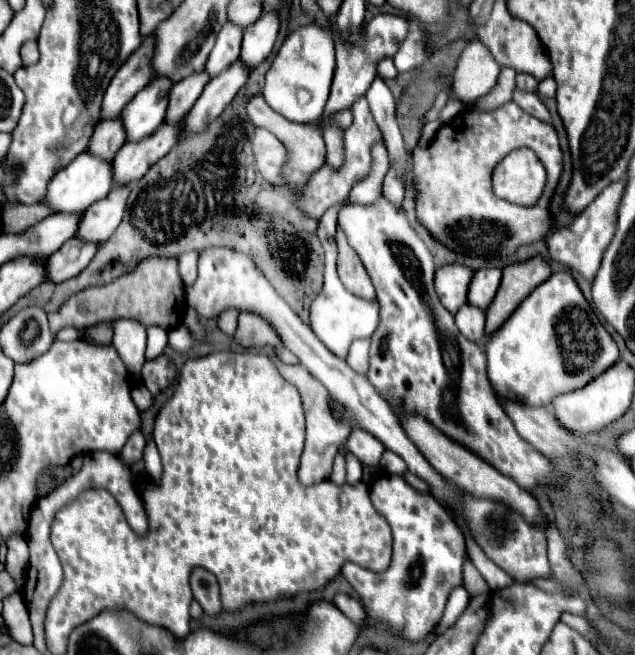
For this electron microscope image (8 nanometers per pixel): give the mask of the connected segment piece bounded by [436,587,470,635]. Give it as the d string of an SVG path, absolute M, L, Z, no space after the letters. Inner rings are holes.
M456 587L452 593L450 593L450 599L448 599L448 605L446 605L446 613L442 617L442 621L436 626L436 635L442 633L442 629L448 629L450 625L456 623L456 619L466 611L468 607L468 599L470 595L466 593L464 587Z

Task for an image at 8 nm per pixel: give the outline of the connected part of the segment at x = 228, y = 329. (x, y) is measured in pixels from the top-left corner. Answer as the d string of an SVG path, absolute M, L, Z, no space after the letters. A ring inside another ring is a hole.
M232 309L224 311L220 317L218 317L218 327L226 333L226 335L232 335L236 331L236 323L238 323L238 311L234 313Z

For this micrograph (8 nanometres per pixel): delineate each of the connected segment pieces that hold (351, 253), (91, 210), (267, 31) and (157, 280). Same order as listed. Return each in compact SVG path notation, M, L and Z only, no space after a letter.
M338 231L338 275L344 283L344 287L354 293L356 297L364 297L368 301L376 299L374 285L356 255L356 251L346 243L346 237L342 231Z
M114 187L108 197L90 205L78 223L76 237L94 245L104 243L122 221L128 193L130 187Z
M274 13L262 15L256 23L248 25L248 29L244 29L242 49L240 49L238 59L248 73L252 69L256 69L256 65L260 65L270 55L278 29L280 29L280 21Z
M146 257L136 265L134 271L120 275L116 281L108 285L88 287L72 295L66 301L66 305L62 305L54 313L48 313L48 321L52 333L68 325L84 329L94 323L110 319L136 319L144 327L158 325L166 331L172 331L184 321L184 313L186 313L186 287L178 273L178 257Z

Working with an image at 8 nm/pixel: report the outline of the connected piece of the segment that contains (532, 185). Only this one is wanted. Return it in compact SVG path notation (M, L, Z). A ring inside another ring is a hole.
M514 149L492 171L494 195L516 205L536 205L544 185L546 169L532 149Z

